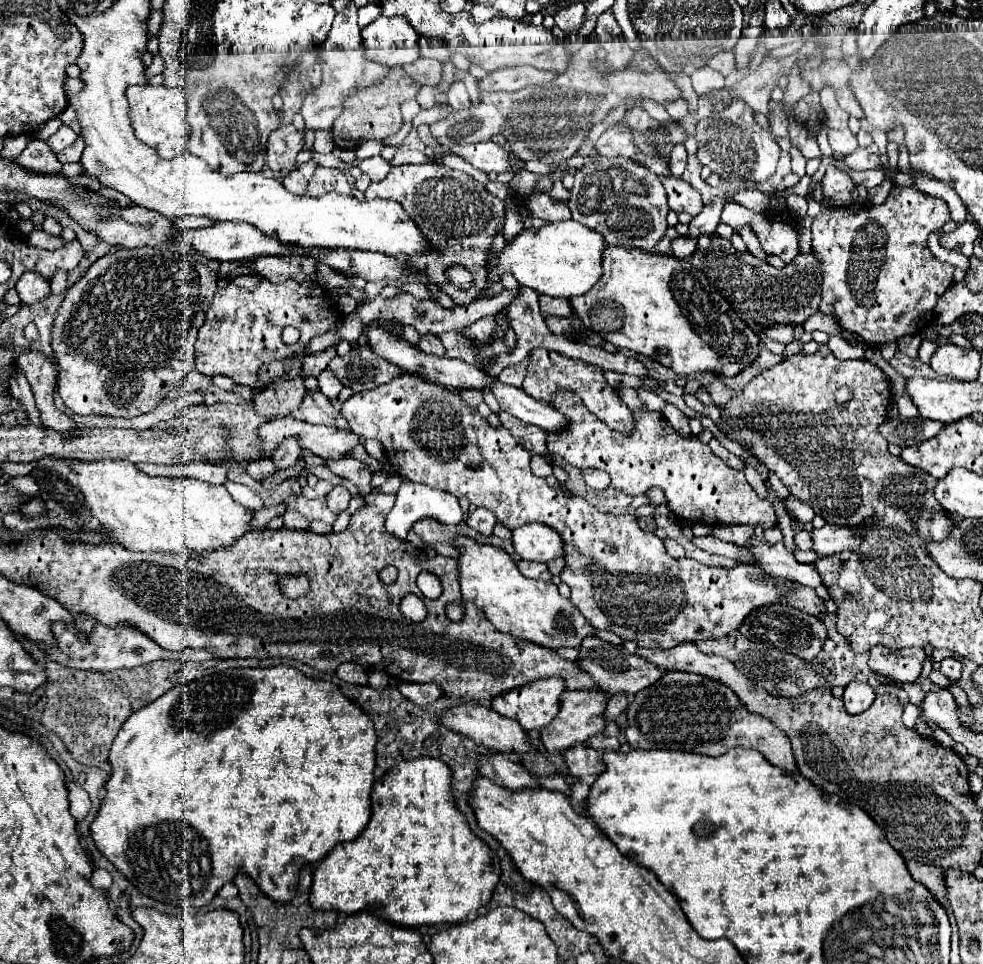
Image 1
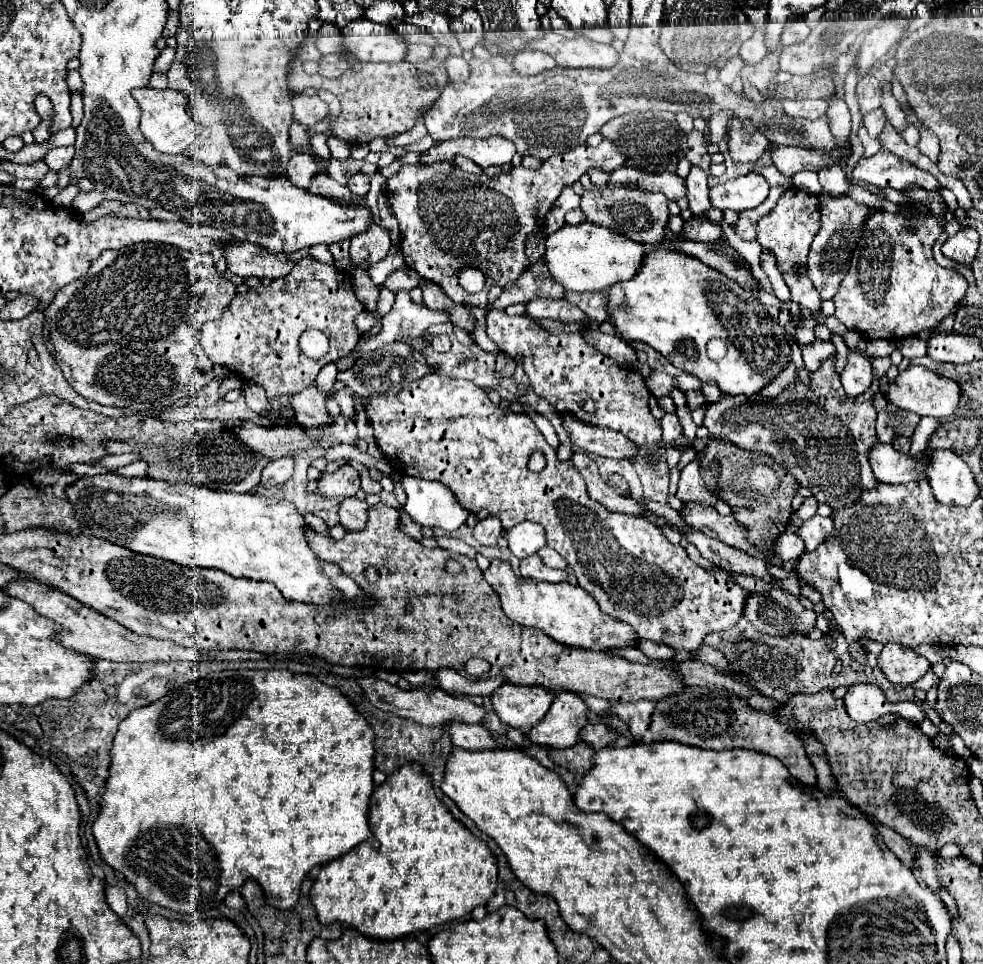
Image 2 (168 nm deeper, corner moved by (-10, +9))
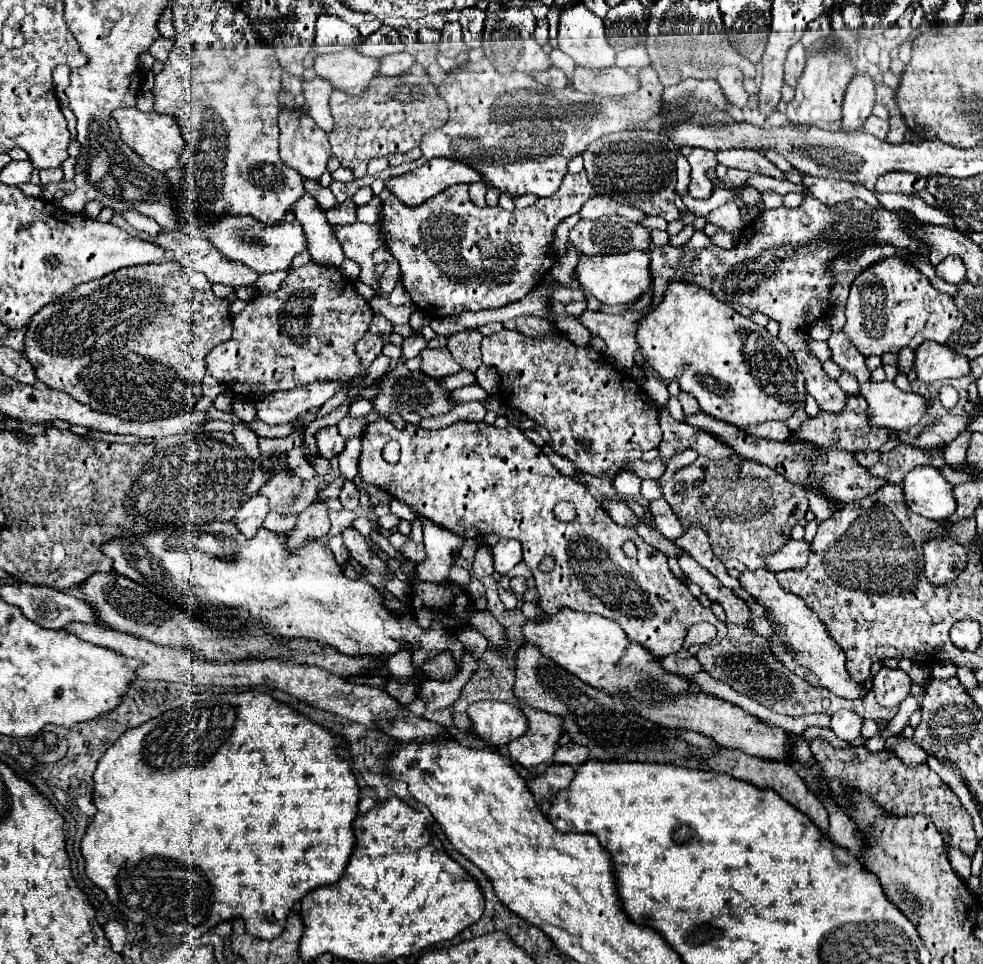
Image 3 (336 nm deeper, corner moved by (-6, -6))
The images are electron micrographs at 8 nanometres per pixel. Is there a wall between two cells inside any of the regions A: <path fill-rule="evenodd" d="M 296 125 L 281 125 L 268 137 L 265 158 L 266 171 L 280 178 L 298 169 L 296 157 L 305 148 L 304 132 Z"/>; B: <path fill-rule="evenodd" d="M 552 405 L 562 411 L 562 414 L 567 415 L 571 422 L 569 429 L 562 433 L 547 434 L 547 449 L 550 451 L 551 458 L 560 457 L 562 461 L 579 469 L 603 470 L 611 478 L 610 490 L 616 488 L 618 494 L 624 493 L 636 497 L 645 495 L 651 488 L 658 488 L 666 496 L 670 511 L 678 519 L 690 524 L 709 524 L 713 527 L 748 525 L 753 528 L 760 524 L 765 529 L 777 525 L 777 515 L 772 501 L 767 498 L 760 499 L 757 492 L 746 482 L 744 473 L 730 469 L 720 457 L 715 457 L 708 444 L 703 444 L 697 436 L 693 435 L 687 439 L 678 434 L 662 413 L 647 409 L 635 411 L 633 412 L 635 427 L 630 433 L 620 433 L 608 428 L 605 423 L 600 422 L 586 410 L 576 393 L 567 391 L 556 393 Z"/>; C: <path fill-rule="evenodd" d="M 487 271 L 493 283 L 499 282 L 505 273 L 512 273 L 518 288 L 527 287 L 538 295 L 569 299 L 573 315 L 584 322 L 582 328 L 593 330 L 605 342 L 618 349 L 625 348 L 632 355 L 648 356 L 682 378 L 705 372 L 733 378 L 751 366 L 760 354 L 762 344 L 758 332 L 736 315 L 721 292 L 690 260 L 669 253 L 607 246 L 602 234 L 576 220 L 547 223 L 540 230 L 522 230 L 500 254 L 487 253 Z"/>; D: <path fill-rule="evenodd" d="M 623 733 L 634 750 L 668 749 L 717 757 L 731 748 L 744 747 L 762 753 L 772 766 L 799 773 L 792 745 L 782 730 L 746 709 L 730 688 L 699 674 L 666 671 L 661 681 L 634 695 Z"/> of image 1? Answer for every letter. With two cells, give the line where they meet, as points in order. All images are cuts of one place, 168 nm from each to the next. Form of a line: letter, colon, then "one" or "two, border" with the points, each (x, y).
A: one
B: one
C: two, border (607, 246), (602, 253), (602, 277), (583, 294), (569, 299)
D: one

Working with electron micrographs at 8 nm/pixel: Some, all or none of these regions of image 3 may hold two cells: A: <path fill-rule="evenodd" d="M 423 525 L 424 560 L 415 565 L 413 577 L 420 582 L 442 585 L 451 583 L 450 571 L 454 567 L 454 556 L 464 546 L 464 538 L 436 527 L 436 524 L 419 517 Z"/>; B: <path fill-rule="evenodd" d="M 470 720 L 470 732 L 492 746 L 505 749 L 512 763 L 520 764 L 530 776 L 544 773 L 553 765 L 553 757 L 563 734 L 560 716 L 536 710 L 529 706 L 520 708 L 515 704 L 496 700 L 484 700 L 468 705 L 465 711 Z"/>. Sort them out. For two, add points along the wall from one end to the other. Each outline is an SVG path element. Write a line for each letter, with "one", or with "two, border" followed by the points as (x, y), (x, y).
A: one
B: two, border (521, 710), (527, 720), (526, 731), (513, 739), (505, 748)

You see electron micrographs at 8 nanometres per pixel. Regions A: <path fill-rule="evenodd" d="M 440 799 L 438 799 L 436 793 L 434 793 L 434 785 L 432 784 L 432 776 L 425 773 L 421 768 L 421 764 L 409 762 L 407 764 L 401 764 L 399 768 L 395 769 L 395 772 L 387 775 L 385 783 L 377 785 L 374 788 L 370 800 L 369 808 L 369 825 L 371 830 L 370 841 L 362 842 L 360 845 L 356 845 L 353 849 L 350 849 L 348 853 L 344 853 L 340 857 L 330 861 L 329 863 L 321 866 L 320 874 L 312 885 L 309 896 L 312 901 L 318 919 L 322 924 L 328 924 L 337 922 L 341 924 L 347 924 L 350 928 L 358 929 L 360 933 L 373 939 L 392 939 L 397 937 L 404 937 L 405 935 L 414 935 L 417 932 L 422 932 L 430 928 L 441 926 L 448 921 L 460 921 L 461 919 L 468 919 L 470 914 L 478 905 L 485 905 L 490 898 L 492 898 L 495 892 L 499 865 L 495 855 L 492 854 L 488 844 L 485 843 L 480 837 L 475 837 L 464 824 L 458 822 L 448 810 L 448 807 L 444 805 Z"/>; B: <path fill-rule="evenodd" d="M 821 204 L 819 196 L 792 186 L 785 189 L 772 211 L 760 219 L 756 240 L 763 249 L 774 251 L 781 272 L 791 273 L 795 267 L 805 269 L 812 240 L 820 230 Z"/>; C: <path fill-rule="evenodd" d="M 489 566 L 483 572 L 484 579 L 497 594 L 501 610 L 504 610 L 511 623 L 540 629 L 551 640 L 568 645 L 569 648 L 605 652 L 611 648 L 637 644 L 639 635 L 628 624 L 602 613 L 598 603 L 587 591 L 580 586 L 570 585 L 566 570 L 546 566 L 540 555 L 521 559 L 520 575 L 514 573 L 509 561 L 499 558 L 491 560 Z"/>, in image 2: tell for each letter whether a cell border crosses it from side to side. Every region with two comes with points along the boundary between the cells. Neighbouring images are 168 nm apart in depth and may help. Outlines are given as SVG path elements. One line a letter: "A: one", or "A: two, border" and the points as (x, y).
A: one
B: one
C: two, border (520, 576), (550, 582), (566, 581)

